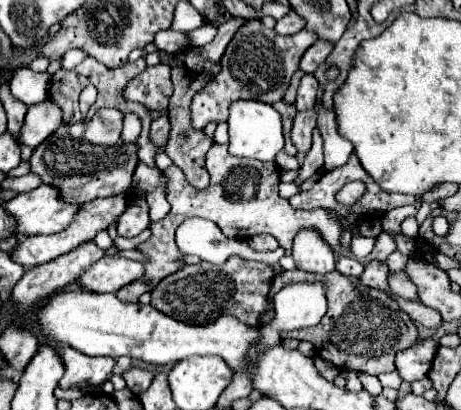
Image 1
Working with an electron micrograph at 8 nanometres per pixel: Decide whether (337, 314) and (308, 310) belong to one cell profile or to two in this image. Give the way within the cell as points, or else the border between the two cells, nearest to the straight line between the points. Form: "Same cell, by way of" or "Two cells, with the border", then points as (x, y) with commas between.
Two cells, with the border (282, 340), (282, 337), (280, 337), (280, 335), (284, 331), (313, 327), (316, 326), (323, 319), (323, 316), (325, 316), (328, 310), (325, 285)

